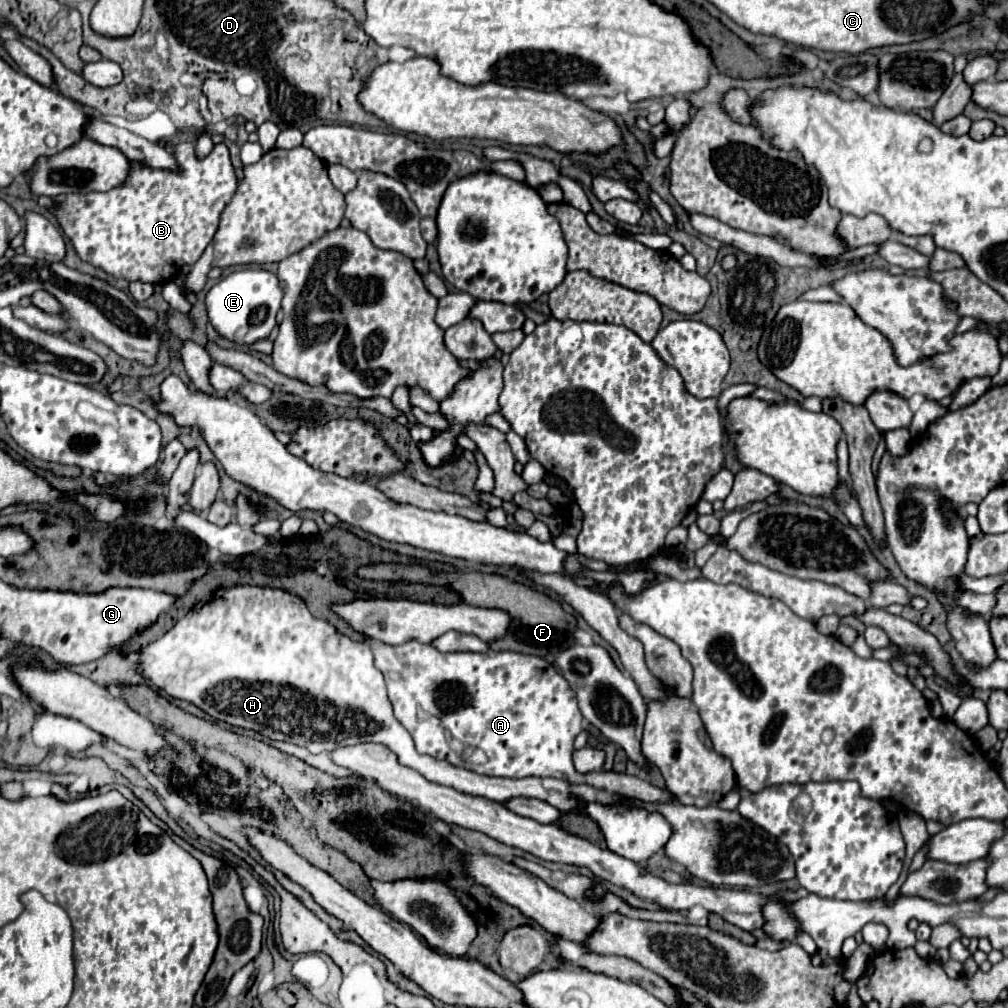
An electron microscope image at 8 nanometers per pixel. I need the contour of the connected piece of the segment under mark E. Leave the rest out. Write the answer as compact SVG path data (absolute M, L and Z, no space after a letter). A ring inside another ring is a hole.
M239 270L215 284L207 294L207 312L213 328L235 344L251 344L267 338L275 326L275 314L281 306L281 286L275 274L267 270Z

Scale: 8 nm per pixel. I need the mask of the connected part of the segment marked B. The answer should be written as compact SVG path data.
M179 142L173 146L173 156L181 166L179 174L131 164L133 170L129 174L129 180L121 188L113 188L109 192L55 196L55 200L59 202L55 216L65 236L73 242L81 260L103 268L111 276L127 278L129 282L143 280L151 284L165 284L179 274L183 264L191 266L199 260L217 232L221 208L225 208L225 204L233 198L233 192L237 190L237 178L225 144L215 146L205 160L199 160L195 158L193 142Z

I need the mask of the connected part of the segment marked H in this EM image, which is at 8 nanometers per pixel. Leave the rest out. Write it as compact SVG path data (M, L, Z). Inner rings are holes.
M235 586L235 588L223 588L223 590L215 590L211 596L203 598L201 602L197 602L189 614L185 618L181 618L169 632L165 632L161 638L157 638L155 642L147 644L145 648L139 650L139 666L137 666L137 672L149 680L149 684L157 690L163 690L167 696L171 698L179 698L179 700L185 700L185 702L191 702L195 704L197 708L201 708L203 712L207 712L211 718L219 720L219 722L227 722L231 726L237 726L237 728L245 728L245 730L253 730L253 732L259 732L261 736L267 736L271 740L285 740L285 742L293 742L297 746L305 746L309 748L313 754L319 754L319 752L329 752L329 750L335 750L335 748L341 748L341 746L347 746L347 744L359 744L359 742L381 742L385 744L391 752L397 754L397 758L401 760L401 764L417 770L421 776L425 776L427 780L431 782L437 782L437 784L443 784L443 786L451 786L459 792L465 792L465 794L471 794L471 796L481 796L481 798L487 798L487 800L493 800L493 802L505 802L513 796L525 796L525 798L539 798L539 800L547 800L549 804L553 804L555 808L563 810L563 812L577 812L577 804L575 800L569 796L571 792L577 794L577 796L583 796L585 800L601 800L603 804L609 804L609 802L615 802L615 800L623 800L625 796L619 796L619 794L611 794L611 792L605 792L605 790L595 790L591 786L575 786L575 784L569 784L565 780L553 780L553 778L495 778L495 776L485 776L485 774L477 774L477 772L469 772L465 768L453 768L451 764L445 764L441 760L435 760L431 756L425 756L425 754L417 754L415 750L415 744L413 744L413 738L411 734L403 728L403 724L393 716L393 706L391 706L391 700L387 696L387 688L385 688L385 680L383 680L383 674L381 670L375 668L375 660L373 660L373 652L369 648L367 642L353 642L349 640L347 636L341 636L341 638L331 638L333 634L337 634L337 630L325 622L325 620L317 620L311 616L311 612L307 610L305 602L295 596L295 594L289 594L285 590L279 590L279 588L257 588L257 586Z

